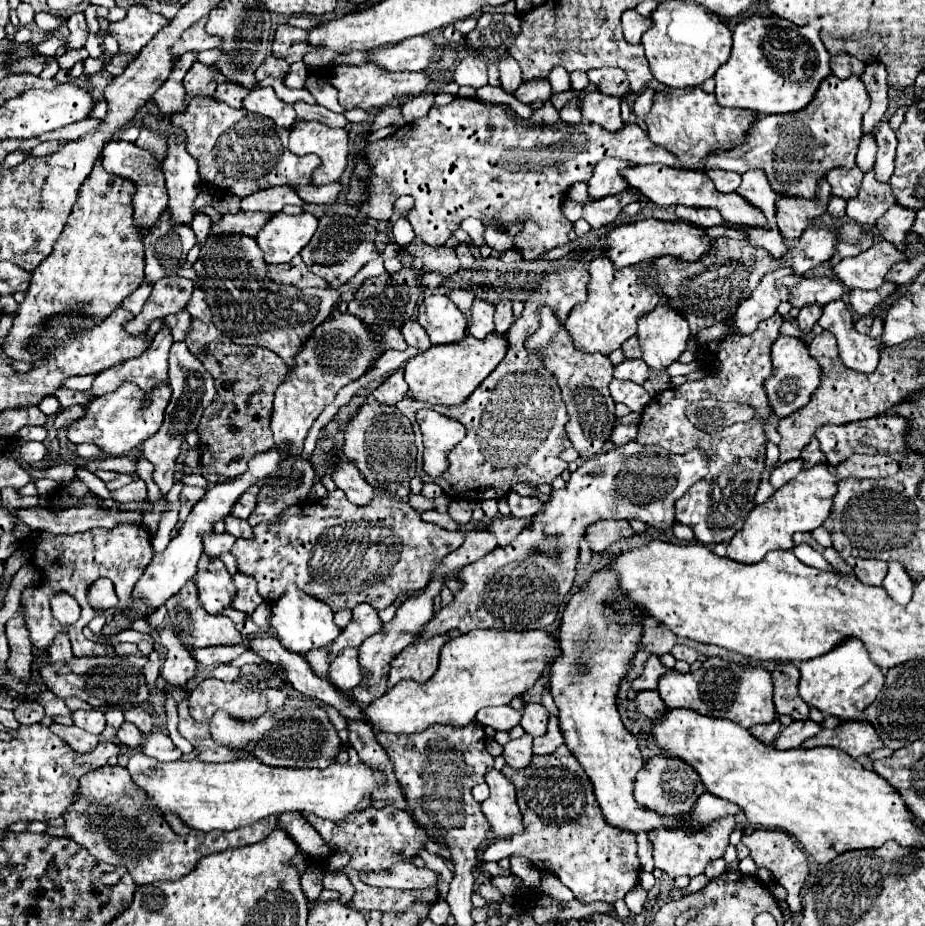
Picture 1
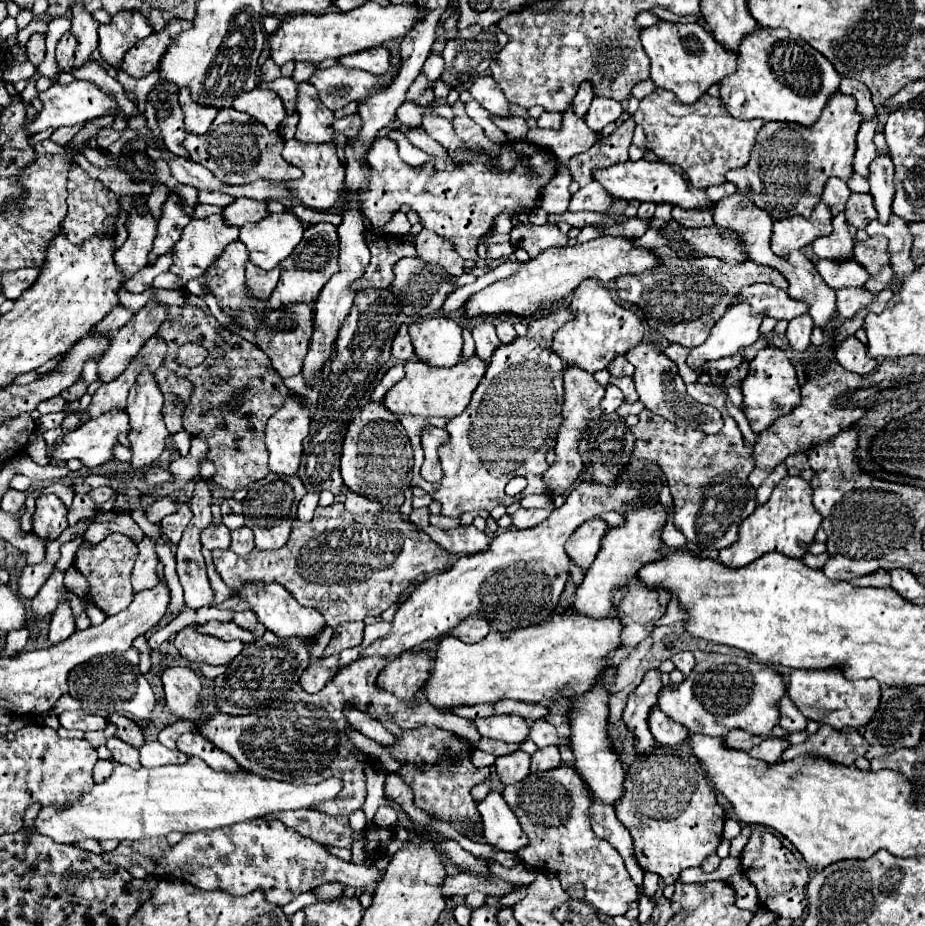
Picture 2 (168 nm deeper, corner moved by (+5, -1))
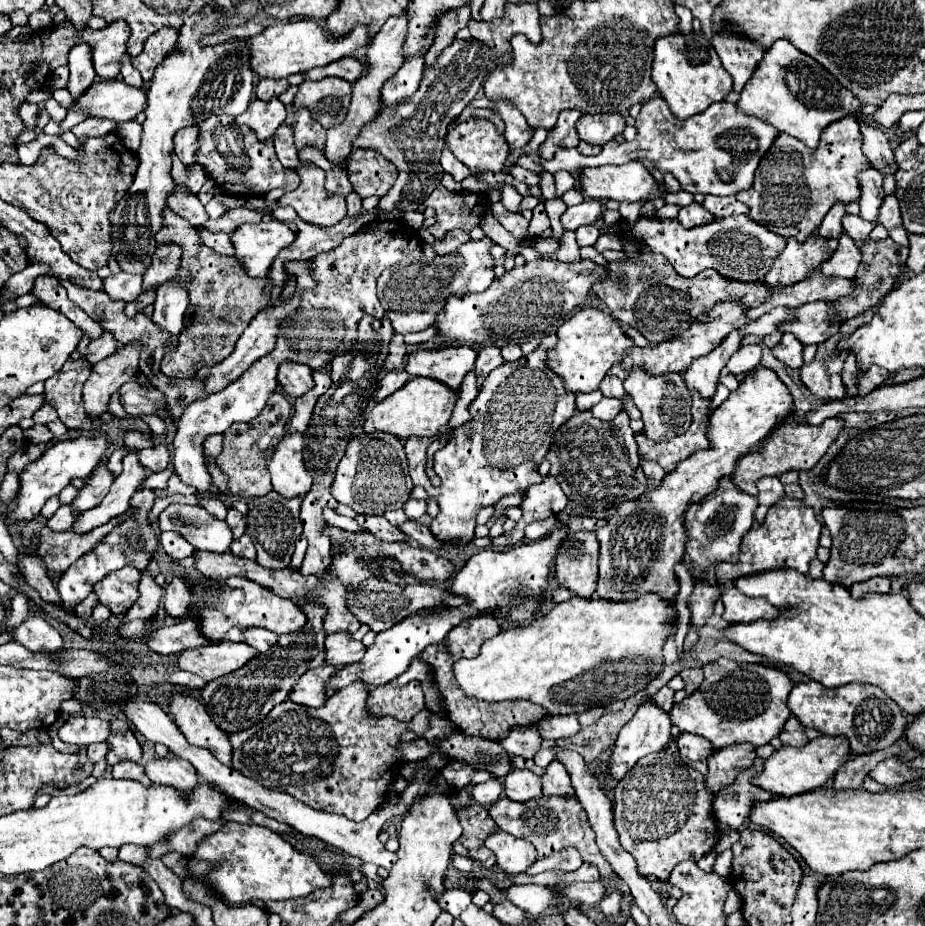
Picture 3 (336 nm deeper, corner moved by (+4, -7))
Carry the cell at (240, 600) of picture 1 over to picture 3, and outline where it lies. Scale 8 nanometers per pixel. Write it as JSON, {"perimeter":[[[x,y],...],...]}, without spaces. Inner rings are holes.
{"perimeter":[[[249,627],[249,629],[243,629],[243,639],[247,645],[255,647],[259,653],[265,653],[271,645],[277,643],[279,637],[263,627]]]}

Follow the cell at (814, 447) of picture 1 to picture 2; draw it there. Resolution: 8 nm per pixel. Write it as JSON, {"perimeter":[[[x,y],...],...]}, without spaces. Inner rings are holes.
{"perimeter":[[[792,455],[792,457],[788,457],[786,461],[784,461],[784,465],[786,465],[786,469],[788,469],[788,475],[800,475],[802,479],[806,479],[806,481],[810,481],[812,477],[812,471],[810,471],[810,465],[808,465],[808,459],[806,459],[806,455]]]}

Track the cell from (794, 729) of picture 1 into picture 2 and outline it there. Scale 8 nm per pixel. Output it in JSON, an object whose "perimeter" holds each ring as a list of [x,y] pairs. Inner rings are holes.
{"perimeter":[[[768,737],[760,743],[760,747],[756,749],[750,749],[750,755],[768,763],[768,765],[774,765],[780,761],[780,753],[788,747],[788,743],[784,739],[778,739],[778,737]]]}

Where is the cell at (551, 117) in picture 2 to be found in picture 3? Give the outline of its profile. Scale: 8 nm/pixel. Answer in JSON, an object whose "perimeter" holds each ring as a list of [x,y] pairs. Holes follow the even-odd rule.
{"perimeter":[[[655,95],[644,103],[635,120],[635,141],[609,141],[595,157],[585,157],[577,149],[559,147],[557,155],[553,155],[551,161],[541,163],[543,169],[549,173],[555,173],[559,169],[579,173],[587,167],[623,165],[637,159],[649,159],[659,171],[673,173],[681,183],[683,191],[689,191],[693,195],[735,195],[753,185],[753,173],[761,157],[767,153],[773,139],[779,135],[779,131],[769,123],[763,123],[751,115],[743,115],[735,109],[733,103],[725,101],[713,103],[703,113],[681,121],[671,113],[667,101]]]}

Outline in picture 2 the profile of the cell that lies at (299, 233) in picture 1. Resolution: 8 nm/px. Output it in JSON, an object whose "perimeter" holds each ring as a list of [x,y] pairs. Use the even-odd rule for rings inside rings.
{"perimeter":[[[270,213],[262,221],[244,223],[240,241],[248,249],[248,259],[260,269],[274,269],[300,243],[304,225],[292,213]]]}

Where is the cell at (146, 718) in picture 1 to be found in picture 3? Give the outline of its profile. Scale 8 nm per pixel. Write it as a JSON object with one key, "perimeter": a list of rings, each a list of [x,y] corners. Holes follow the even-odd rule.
{"perimeter":[[[111,721],[111,735],[107,741],[109,741],[107,753],[109,765],[115,765],[121,759],[131,759],[137,763],[141,761],[141,745],[125,721]]]}

